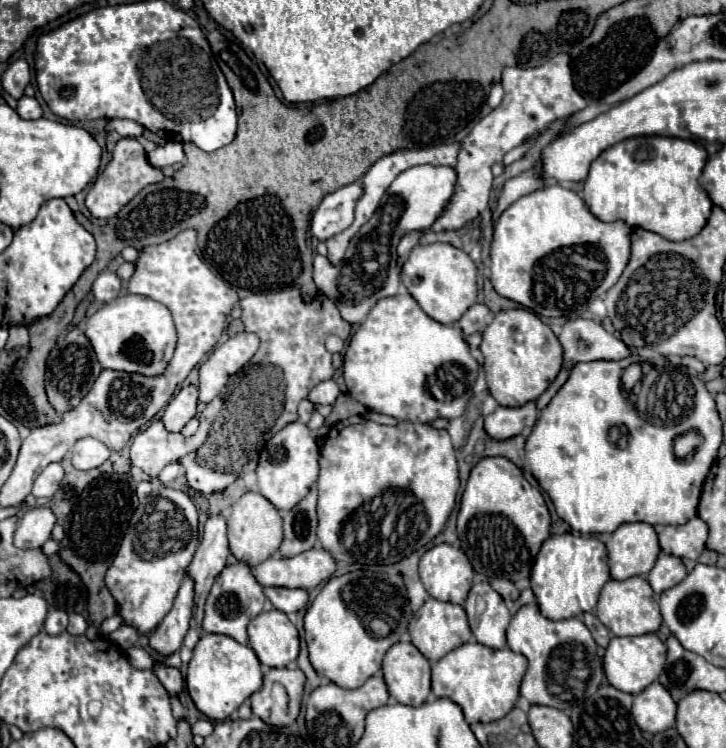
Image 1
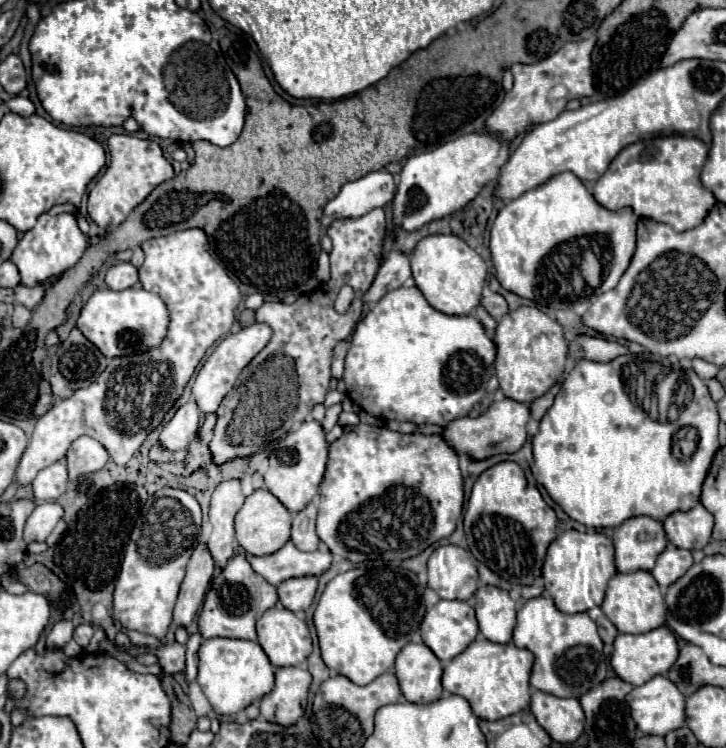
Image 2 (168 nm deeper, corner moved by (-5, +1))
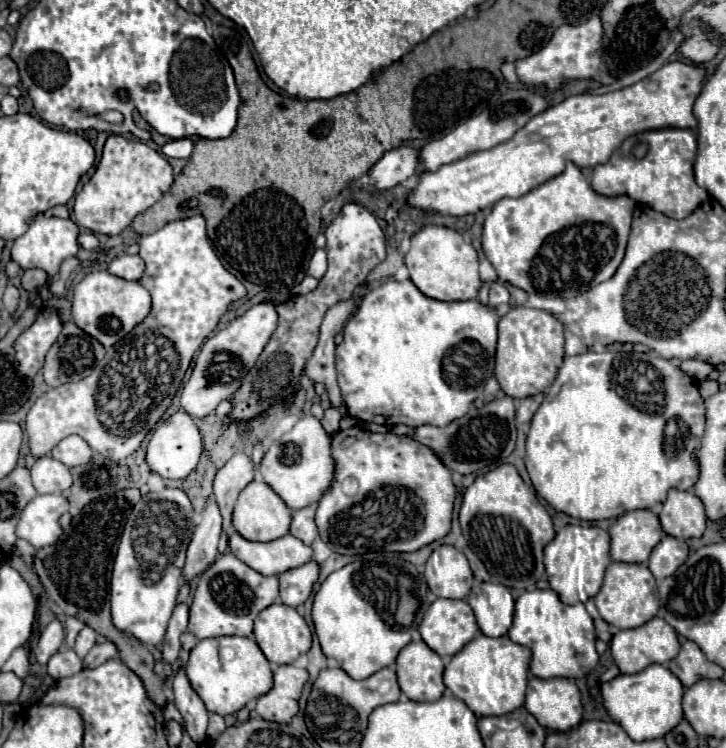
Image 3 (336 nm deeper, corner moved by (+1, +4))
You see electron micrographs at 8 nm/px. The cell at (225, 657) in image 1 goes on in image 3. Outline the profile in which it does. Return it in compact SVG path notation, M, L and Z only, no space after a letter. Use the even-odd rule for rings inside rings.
M218 636L200 640L190 652L186 676L194 692L206 704L208 712L216 712L220 716L238 712L250 700L266 694L272 688L270 662L262 654L254 638L242 636Z

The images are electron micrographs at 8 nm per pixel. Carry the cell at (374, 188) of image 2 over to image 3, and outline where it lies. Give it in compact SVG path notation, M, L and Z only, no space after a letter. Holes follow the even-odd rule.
M400 146L386 152L370 170L376 178L376 188L392 188L420 170L420 152L414 146Z

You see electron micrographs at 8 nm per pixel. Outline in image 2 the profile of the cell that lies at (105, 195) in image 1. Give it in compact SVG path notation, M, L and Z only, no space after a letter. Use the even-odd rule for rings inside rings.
M110 135L108 149L110 165L90 191L88 215L100 227L118 227L130 215L130 211L150 195L156 185L172 179L174 171L172 165L164 159L160 145L154 141L144 141L134 135Z

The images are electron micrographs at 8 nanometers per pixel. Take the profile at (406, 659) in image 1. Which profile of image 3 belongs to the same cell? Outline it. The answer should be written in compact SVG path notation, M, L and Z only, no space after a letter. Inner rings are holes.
M410 642L398 654L396 674L402 692L416 702L434 702L446 690L442 682L444 662L426 642Z

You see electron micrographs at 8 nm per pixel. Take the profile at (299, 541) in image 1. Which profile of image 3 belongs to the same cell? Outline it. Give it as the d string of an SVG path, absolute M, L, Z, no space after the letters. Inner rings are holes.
M314 504L302 510L296 510L292 514L292 524L290 524L290 534L308 546L318 538L318 528L314 524L314 512L316 512Z

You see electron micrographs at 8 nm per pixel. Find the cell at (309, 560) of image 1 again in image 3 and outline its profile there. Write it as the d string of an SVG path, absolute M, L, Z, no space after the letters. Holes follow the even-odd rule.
M232 532L228 546L236 558L264 576L278 576L284 570L302 566L312 560L312 548L304 546L304 542L298 538L292 538L292 534L272 542L250 542L238 532Z

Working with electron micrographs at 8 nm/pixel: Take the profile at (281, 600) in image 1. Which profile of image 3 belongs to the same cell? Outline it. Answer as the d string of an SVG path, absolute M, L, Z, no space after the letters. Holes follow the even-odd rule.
M310 560L304 566L286 570L280 574L280 598L286 606L300 606L304 604L314 588L314 582L318 580L320 566Z

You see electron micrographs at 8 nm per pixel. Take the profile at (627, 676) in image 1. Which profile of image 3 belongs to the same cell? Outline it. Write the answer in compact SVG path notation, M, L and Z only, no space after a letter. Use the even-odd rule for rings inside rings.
M656 616L634 630L622 630L622 632L614 634L610 648L612 648L612 656L614 656L614 662L618 664L620 672L636 674L636 670L644 670L644 666L650 666L652 662L664 664L664 662L670 662L672 658L676 658L676 654L680 650L680 642L678 642L676 630L664 618Z

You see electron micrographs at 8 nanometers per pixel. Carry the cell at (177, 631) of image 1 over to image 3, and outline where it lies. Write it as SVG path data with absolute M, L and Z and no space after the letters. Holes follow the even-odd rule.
M208 500L202 522L196 526L186 552L186 566L182 570L186 580L202 574L216 558L216 546L222 534L222 514L214 500Z

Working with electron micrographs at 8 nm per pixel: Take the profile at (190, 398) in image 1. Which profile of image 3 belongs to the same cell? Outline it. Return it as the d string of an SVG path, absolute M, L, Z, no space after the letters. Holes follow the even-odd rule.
M184 410L172 414L156 432L152 434L146 450L146 464L154 474L160 474L168 480L182 480L186 478L198 464L202 454L202 438L200 432L192 420L190 414L184 414Z

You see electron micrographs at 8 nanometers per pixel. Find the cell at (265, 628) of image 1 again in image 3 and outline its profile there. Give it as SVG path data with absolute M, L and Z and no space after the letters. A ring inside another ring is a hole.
M278 602L258 614L254 622L254 636L260 650L272 664L292 664L300 654L306 654L312 646L312 632L306 620L296 612L296 608Z

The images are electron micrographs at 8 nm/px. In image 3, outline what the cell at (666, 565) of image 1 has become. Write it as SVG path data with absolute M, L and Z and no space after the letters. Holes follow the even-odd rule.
M664 536L658 546L652 550L648 568L652 570L654 578L660 582L668 578L668 574L674 574L676 568L688 558L688 544L684 540L678 540L674 536Z

